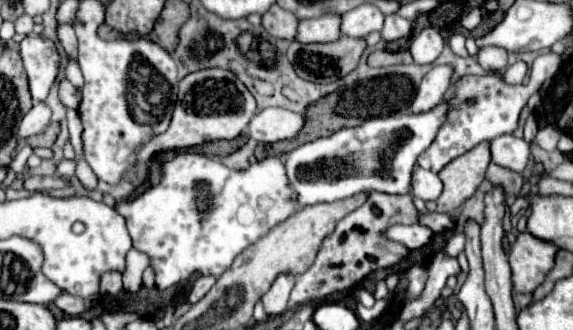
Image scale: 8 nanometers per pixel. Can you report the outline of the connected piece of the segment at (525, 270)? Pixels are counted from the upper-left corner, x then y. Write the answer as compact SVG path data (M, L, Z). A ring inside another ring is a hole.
M521 232L509 250L513 288L521 294L531 294L539 284L543 284L545 276L555 266L557 252L557 244Z

